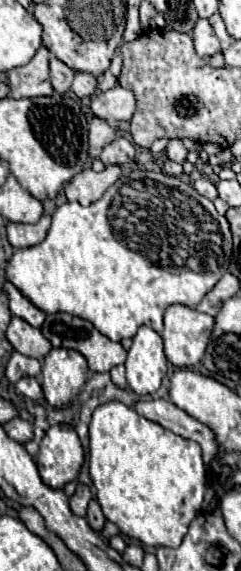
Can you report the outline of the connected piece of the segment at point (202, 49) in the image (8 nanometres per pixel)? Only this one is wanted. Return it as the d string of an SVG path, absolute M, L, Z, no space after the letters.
M200 19L192 31L192 39L194 39L194 47L196 47L196 53L204 59L210 59L212 55L220 53L222 47L220 47L220 41L218 37L214 35L214 29L210 27L210 23L206 19Z

